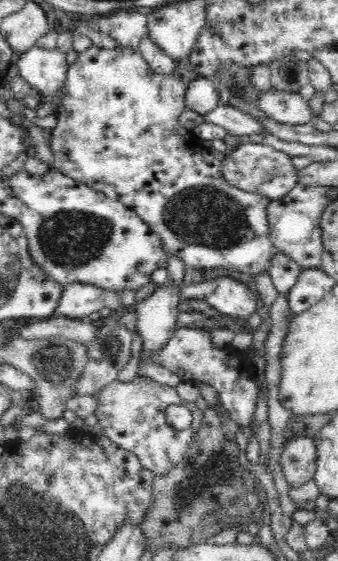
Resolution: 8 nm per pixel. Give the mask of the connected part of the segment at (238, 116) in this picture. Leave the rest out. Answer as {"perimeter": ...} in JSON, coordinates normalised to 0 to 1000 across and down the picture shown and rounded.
{"perimeter":[[[642,187],[624,201],[607,201],[601,212],[663,226],[680,241],[760,241],[784,234],[784,225],[766,210],[672,187]]]}

